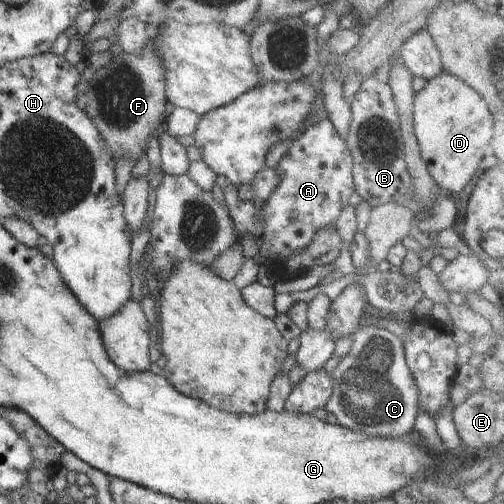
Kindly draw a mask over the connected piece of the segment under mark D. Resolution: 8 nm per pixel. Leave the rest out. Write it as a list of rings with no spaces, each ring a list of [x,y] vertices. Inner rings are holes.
[[[444,70],[431,78],[426,86],[415,94],[413,123],[422,158],[434,182],[448,194],[456,196],[462,192],[464,186],[474,178],[478,166],[482,164],[482,158],[486,154],[486,146],[492,138],[492,114],[488,112],[486,106],[487,102],[478,92],[463,80],[444,72]]]

